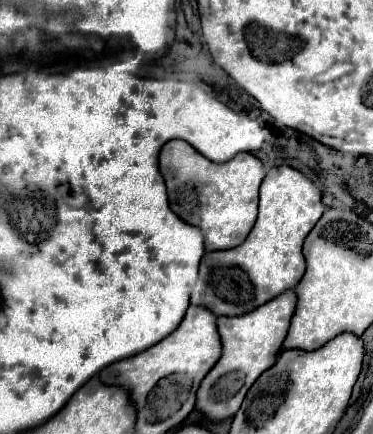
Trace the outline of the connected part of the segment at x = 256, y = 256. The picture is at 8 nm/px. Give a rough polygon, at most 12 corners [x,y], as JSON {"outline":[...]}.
{"outline":[[269,169],[239,247],[203,255],[191,303],[241,315],[293,289],[321,191]]}

